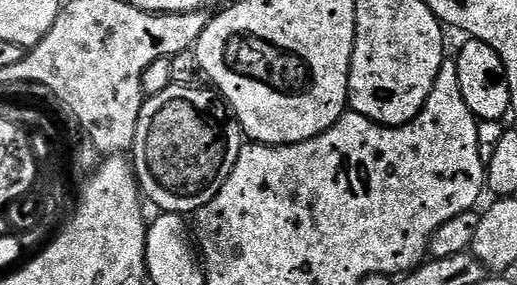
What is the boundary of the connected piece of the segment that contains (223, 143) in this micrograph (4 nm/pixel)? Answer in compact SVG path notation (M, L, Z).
M199 85L169 86L161 93L150 96L139 114L135 144L130 154L135 155L133 166L140 192L146 202L159 207L155 209L160 212L187 217L209 205L209 201L217 197L217 189L225 185L225 177L233 173L233 165L237 165L237 157L245 146L243 127L238 119L214 90L206 90L202 91Z

